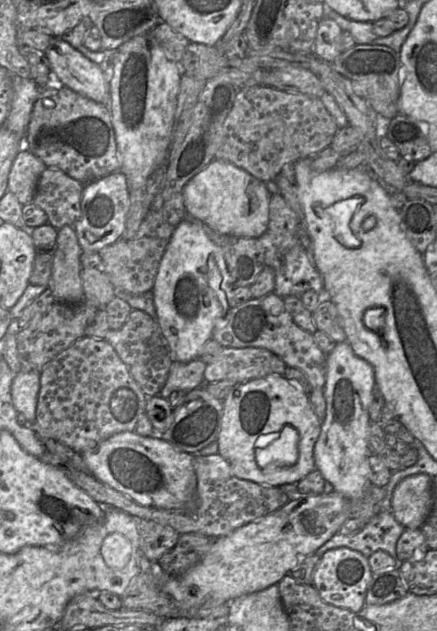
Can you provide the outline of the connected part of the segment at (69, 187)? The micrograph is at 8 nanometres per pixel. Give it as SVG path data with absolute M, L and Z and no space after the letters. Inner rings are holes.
M46 168L41 174L33 198L33 204L41 208L48 217L48 224L59 230L71 225L81 216L81 200L84 185L57 168Z

